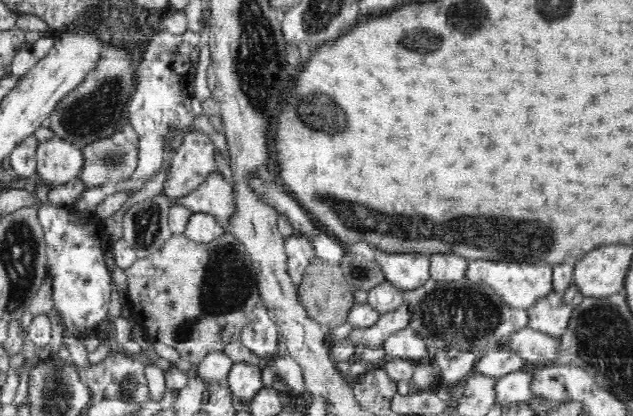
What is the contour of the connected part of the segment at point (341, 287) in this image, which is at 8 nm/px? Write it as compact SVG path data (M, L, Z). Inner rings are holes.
M314 260L312 266L308 266L297 286L297 297L300 304L306 309L311 319L332 329L334 326L346 323L346 314L355 302L353 294L355 288L346 281L342 268L327 261Z

